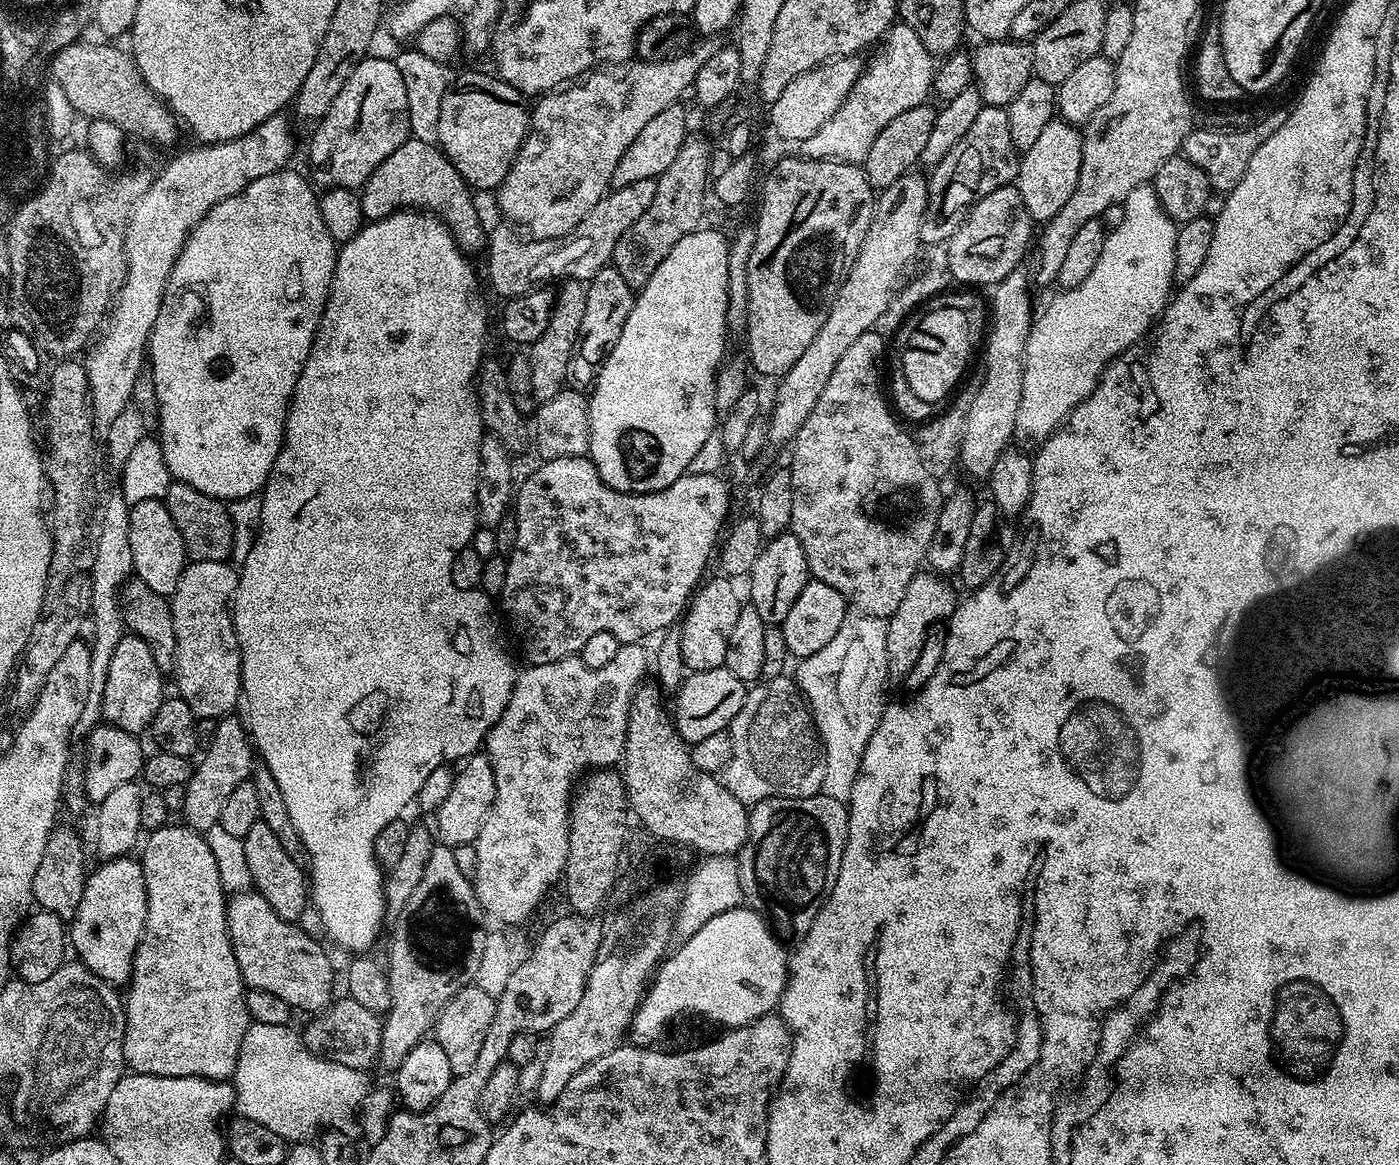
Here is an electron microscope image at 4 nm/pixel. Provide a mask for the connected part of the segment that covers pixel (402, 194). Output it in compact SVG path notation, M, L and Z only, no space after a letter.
M411 137L374 170L360 189L360 201L367 221L381 220L394 211L411 208L430 211L450 229L452 238L466 254L480 253L487 245L487 231L472 198L473 191L447 155L437 145Z

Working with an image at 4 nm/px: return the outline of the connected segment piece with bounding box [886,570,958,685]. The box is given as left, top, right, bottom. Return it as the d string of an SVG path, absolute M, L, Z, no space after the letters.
M921 570L916 577L906 586L906 595L898 610L888 617L886 630L886 666L888 667L889 681L894 685L900 684L916 668L920 655L924 652L924 643L928 640L928 631L932 624L947 621L958 603L958 595L947 584L947 579L941 578L931 570Z

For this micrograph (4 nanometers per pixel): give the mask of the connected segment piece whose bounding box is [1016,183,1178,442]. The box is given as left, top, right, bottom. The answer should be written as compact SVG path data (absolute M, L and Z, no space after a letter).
M1151 183L1130 190L1123 205L1122 222L1105 235L1102 254L1098 254L1098 262L1094 270L1090 270L1086 282L1077 288L1057 291L1057 296L1045 306L1044 313L1033 319L1030 338L1026 338L1022 402L1016 419L1016 436L1019 439L1035 442L1047 440L1076 406L1096 389L1100 374L1107 368L1109 360L1127 348L1139 345L1140 336L1149 335L1150 329L1168 307L1174 292L1174 250L1178 225L1160 205Z

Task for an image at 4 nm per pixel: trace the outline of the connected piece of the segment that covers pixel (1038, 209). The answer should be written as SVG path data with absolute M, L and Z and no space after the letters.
M1054 118L1046 122L1038 142L1019 157L1014 183L1033 221L1047 222L1054 218L1054 214L1066 206L1070 194L1074 194L1074 186L1078 186L1078 174L1082 170L1083 145L1084 137L1077 125L1063 118Z

